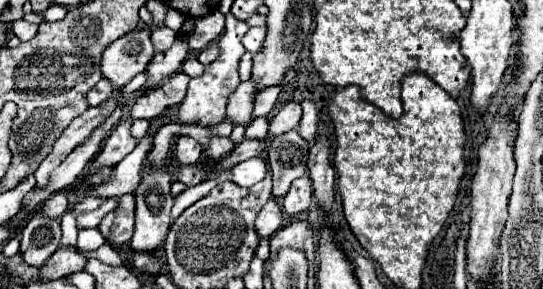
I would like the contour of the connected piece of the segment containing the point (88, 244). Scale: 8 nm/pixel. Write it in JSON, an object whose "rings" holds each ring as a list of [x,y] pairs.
{"rings":[[[80,229],[78,231],[78,243],[76,247],[84,253],[96,251],[100,245],[104,245],[104,237],[98,229]]]}

